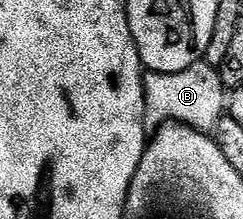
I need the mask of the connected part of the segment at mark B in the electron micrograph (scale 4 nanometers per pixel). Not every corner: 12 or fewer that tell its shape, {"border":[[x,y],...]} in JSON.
{"border":[[218,68],[146,72],[149,133],[171,122],[214,132],[227,107]]}

